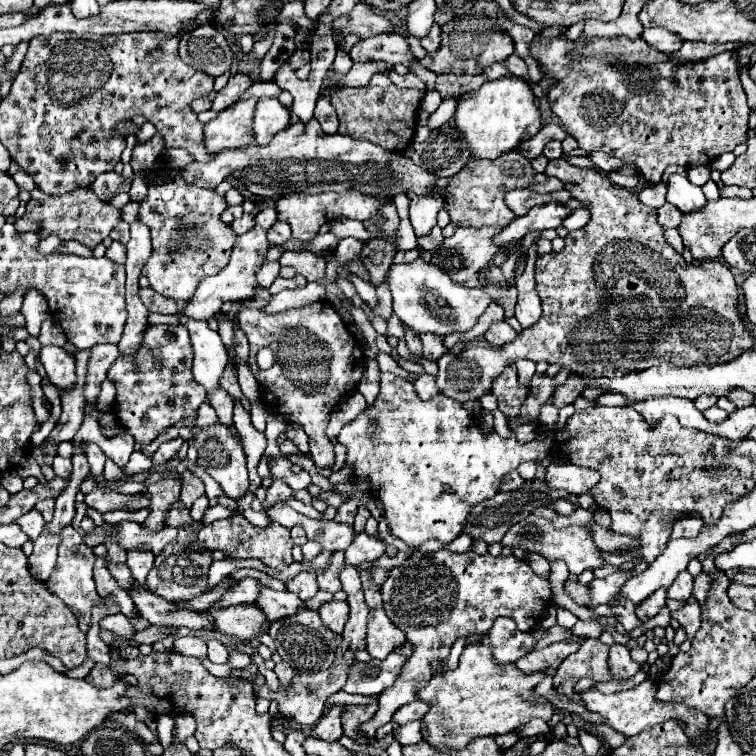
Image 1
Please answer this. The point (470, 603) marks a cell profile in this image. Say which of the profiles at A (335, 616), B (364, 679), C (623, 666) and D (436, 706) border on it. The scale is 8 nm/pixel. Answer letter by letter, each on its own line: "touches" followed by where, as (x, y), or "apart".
A: apart
B: touches (395, 679)
C: apart
D: touches (423, 686)

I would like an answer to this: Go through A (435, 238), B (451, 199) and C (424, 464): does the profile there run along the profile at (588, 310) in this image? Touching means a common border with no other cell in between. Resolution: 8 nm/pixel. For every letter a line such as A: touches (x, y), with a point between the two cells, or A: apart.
A: apart
B: touches (557, 177)
C: touches (450, 397)

